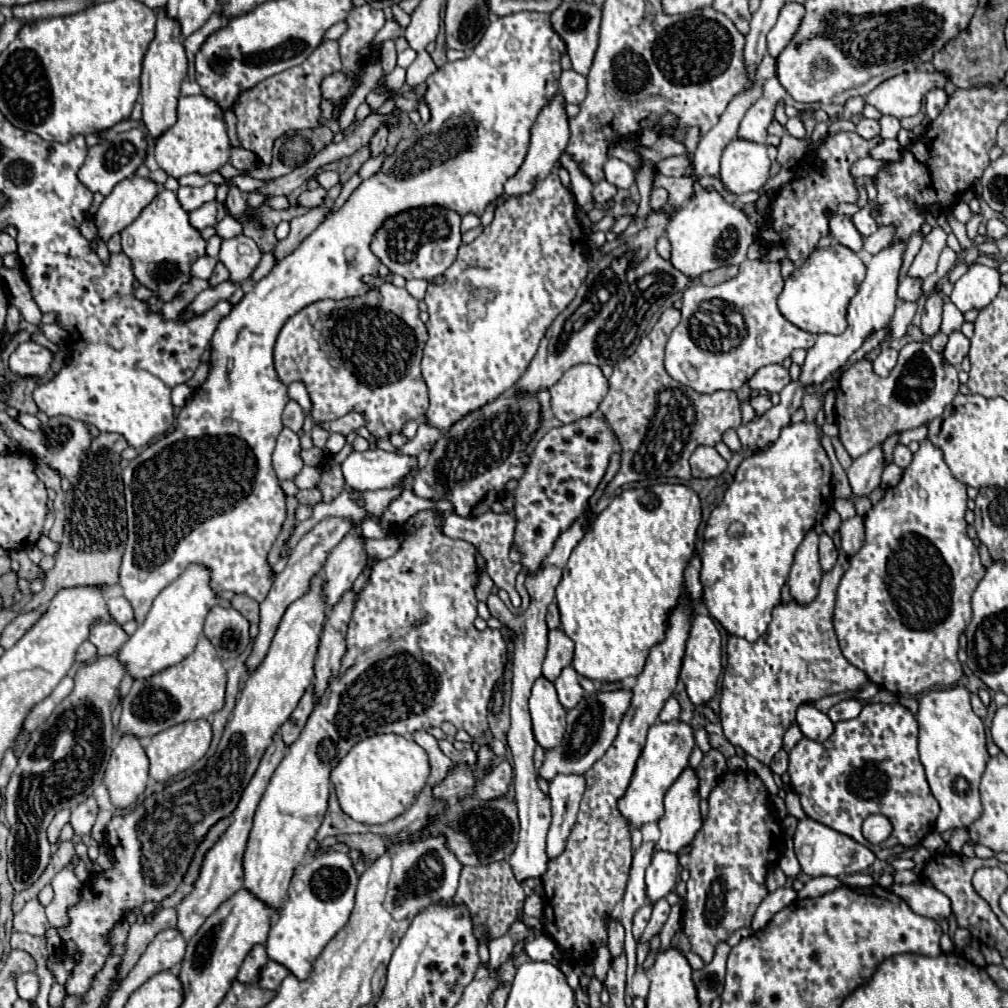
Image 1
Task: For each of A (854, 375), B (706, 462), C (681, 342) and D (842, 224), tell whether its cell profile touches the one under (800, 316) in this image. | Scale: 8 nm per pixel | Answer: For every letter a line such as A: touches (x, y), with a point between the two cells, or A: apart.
A: apart
B: apart
C: touches (785, 317)
D: touches (846, 247)

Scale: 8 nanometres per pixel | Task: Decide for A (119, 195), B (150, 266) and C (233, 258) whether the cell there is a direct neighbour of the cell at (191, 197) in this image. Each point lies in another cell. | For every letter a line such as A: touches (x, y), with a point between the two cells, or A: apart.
A: apart
B: touches (180, 202)
C: apart

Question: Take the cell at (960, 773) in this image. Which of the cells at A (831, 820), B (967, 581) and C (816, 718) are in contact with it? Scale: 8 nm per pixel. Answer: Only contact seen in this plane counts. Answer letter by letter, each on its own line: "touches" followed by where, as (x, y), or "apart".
A: touches (925, 775)
B: touches (947, 686)
C: apart

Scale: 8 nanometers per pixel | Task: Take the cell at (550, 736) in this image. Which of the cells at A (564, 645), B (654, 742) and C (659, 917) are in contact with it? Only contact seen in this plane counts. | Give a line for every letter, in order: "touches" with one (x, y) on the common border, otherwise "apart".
A: touches (547, 679)
B: apart
C: apart

